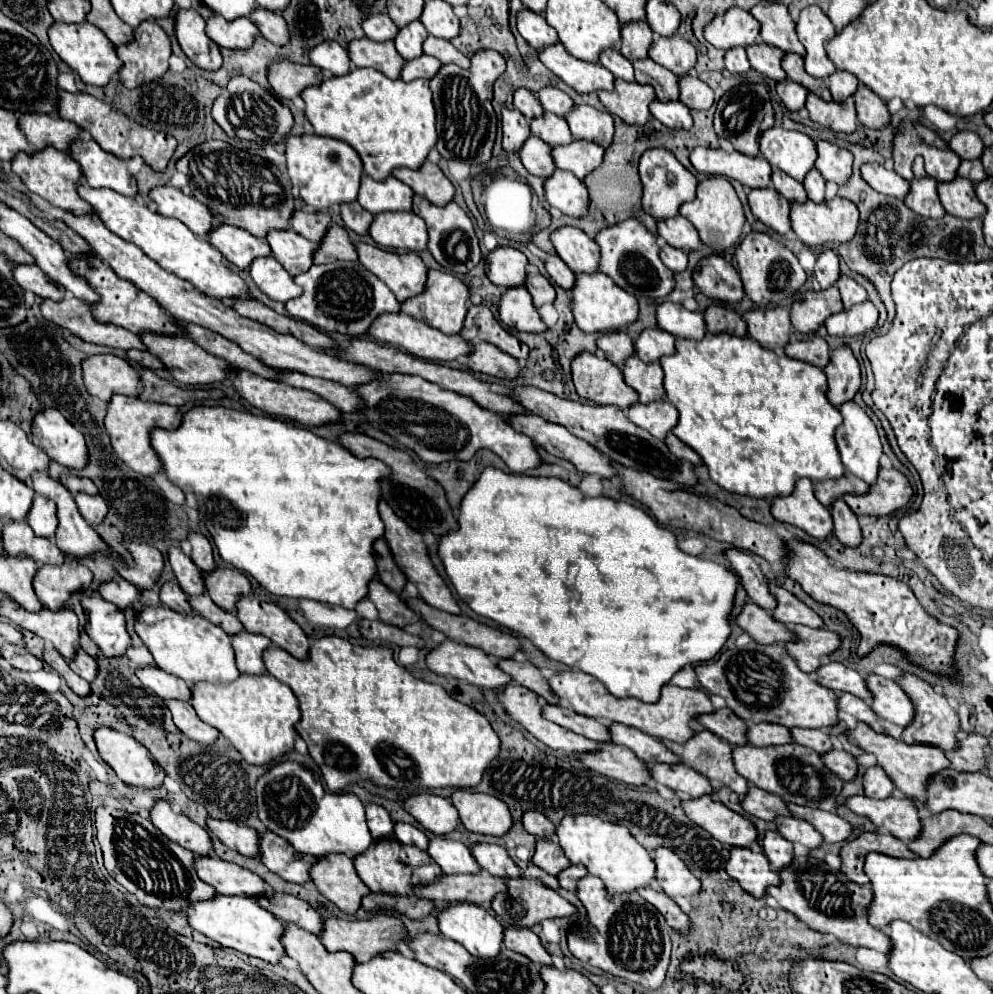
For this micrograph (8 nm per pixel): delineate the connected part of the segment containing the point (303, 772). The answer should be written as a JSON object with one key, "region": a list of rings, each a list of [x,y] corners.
{"region":[[[281,760],[259,776],[255,786],[257,816],[267,830],[285,838],[297,852],[321,858],[331,852],[355,858],[373,842],[365,822],[365,806],[353,792],[331,792],[321,778],[295,760]]]}

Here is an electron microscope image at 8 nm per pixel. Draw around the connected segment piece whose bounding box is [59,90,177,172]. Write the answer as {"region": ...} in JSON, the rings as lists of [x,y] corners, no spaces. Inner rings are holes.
{"region":[[[61,90],[59,92],[59,116],[75,122],[85,132],[89,132],[93,136],[93,140],[97,140],[97,144],[103,146],[103,150],[107,150],[115,156],[121,156],[123,160],[141,156],[143,162],[147,166],[151,166],[155,172],[165,172],[165,168],[177,148],[177,140],[171,134],[143,128],[141,124],[135,124],[135,120],[129,120],[123,112],[115,110],[113,106],[109,106],[103,100],[89,96],[89,94],[71,94],[71,92]]]}

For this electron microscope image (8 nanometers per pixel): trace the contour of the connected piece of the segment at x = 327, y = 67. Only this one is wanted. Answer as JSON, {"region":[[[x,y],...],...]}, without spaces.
{"region":[[[335,40],[321,42],[319,46],[311,48],[309,60],[313,66],[321,68],[323,72],[329,72],[333,76],[343,76],[351,70],[351,60],[347,56],[347,50],[337,44]]]}

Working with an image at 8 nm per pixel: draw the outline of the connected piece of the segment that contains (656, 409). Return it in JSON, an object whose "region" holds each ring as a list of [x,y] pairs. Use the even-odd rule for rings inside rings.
{"region":[[[655,400],[651,404],[631,404],[631,408],[627,410],[627,418],[647,430],[649,434],[653,434],[655,438],[663,440],[667,436],[667,432],[671,432],[679,420],[679,414],[675,412],[673,404],[667,400]]]}

